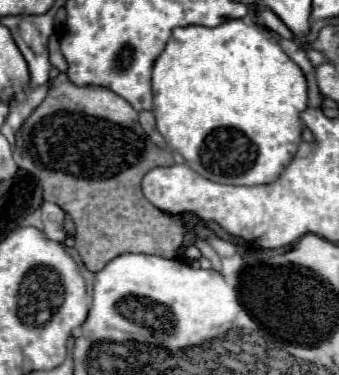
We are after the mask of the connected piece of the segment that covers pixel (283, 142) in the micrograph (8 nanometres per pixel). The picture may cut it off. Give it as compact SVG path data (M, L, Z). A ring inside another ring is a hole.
M230 19L218 27L176 27L166 49L154 63L152 89L154 117L166 145L180 153L190 169L214 183L272 183L300 145L300 113L308 107L306 77L262 25L244 19Z

